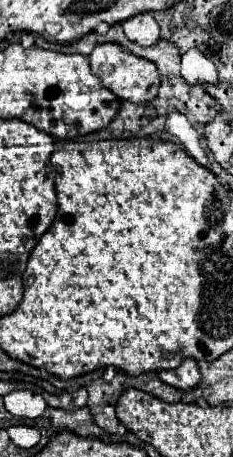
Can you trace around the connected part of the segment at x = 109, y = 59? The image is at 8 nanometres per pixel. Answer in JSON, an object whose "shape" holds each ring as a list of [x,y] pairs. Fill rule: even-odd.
{"shape":[[[99,44],[99,46],[95,46],[95,50],[89,56],[89,62],[91,62],[91,70],[95,72],[95,76],[101,78],[103,86],[107,86],[121,100],[135,102],[135,104],[147,104],[157,96],[157,94],[147,92],[151,86],[159,86],[157,66],[153,62],[147,62],[145,58],[129,54],[119,44]]]}

